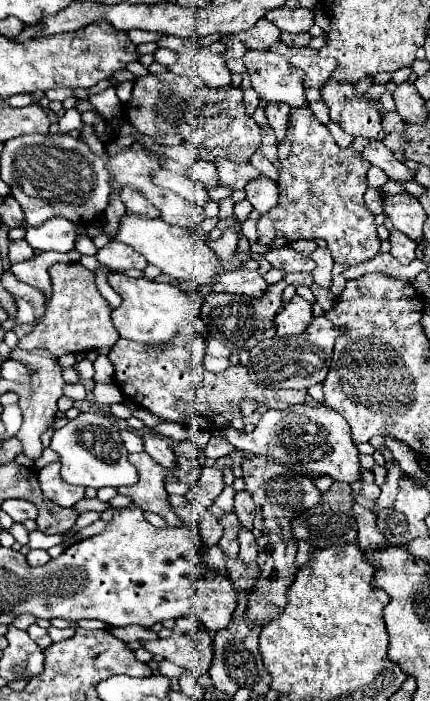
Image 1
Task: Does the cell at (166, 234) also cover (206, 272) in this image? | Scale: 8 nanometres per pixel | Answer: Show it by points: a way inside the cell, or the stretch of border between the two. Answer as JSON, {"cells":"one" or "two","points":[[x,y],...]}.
{"cells":"one","points":[[187,258]]}

